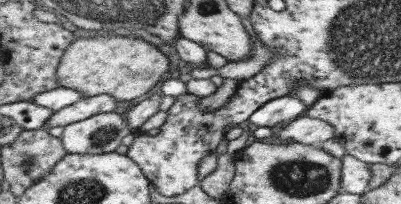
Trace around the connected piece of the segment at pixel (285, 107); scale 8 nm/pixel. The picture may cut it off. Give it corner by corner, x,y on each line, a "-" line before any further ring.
290,94
264,104
250,117
250,123
252,127
272,128
280,122
290,123
302,117
308,110
309,108
300,97

